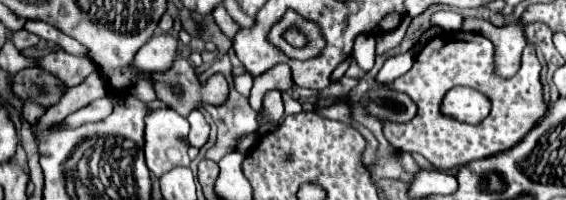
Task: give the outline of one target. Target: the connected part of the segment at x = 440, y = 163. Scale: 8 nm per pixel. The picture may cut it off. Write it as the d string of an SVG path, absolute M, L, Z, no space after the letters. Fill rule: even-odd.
M461 31L437 35L421 49L421 53L417 53L411 71L391 83L393 91L407 93L415 101L417 115L405 125L381 121L385 127L385 137L395 149L421 153L439 171L451 171L469 161L507 151L519 139L523 139L525 133L529 133L529 129L533 129L533 125L547 113L539 77L541 63L531 45L527 45L523 51L519 71L510 79L503 79L495 73L495 47L483 35ZM457 85L477 89L491 101L491 113L479 125L461 123L441 113L441 101L445 93Z

